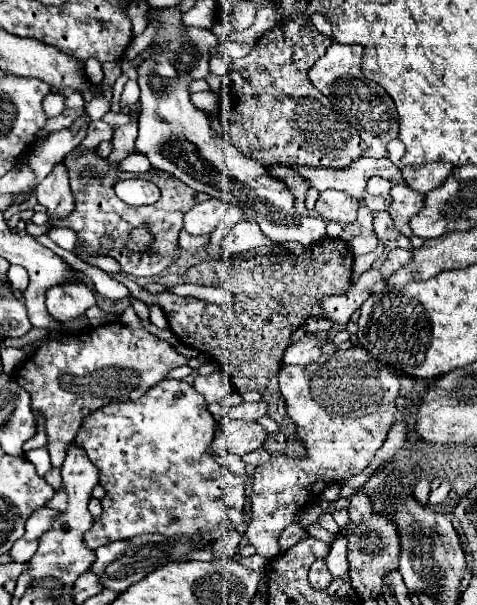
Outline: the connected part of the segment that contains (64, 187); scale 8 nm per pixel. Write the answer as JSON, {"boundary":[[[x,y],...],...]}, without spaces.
{"boundary":[[[57,164],[51,174],[37,186],[35,190],[37,202],[47,208],[47,222],[41,226],[27,226],[27,234],[41,236],[47,234],[55,224],[55,220],[63,220],[75,210],[75,198],[69,188],[69,174],[63,164]]]}

